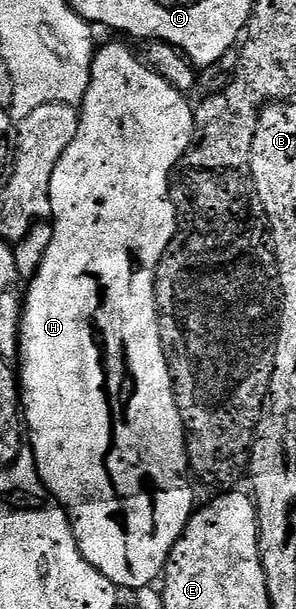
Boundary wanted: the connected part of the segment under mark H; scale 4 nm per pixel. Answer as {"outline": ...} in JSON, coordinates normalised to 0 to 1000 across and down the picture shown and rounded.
{"outline":[[[365,71],[351,79],[345,76],[321,85],[311,100],[311,118],[304,120],[301,146],[287,153],[277,174],[267,177],[267,202],[260,205],[260,222],[247,225],[233,241],[206,255],[189,276],[179,278],[179,287],[159,292],[166,300],[162,320],[176,332],[176,350],[169,358],[169,378],[176,383],[176,394],[155,409],[155,422],[142,422],[142,435],[128,442],[128,448],[91,466],[95,491],[78,493],[74,516],[68,519],[68,575],[61,578],[61,640],[68,644],[68,660],[74,663],[74,688],[95,701],[108,706],[108,729],[101,739],[108,742],[108,754],[122,759],[122,775],[135,780],[135,791],[149,795],[166,813],[203,828],[230,842],[230,860],[243,865],[243,874],[257,883],[264,901],[277,908],[277,915],[318,934],[331,934],[331,941],[345,941],[345,947],[358,947],[395,967],[419,964],[432,970],[473,970],[483,964],[500,964],[514,956],[537,952],[554,943],[554,931],[568,924],[574,908],[588,901],[588,895],[608,887],[608,878],[622,874],[622,865],[635,860],[639,852],[655,844],[655,831],[649,824],[659,823],[662,813],[649,808],[652,788],[642,785],[642,768],[635,765],[635,737],[628,732],[628,709],[622,704],[622,693],[601,678],[601,665],[595,663],[595,647],[581,637],[578,627],[554,626],[554,629],[483,629],[483,622],[514,622],[537,609],[547,609],[544,598],[554,596],[554,568],[541,558],[541,522],[527,517],[527,443],[547,429],[547,422],[561,415],[561,409],[581,399],[581,391],[595,386],[595,374],[601,371],[595,363],[595,338],[581,335],[574,325],[574,292],[581,282],[591,279],[598,268],[611,258],[635,248],[639,236],[649,235],[655,227],[655,176],[642,167],[632,169],[625,158],[611,151],[595,149],[578,140],[561,135],[541,118],[517,113],[483,95],[466,94],[432,77],[416,77],[405,71]]]}

